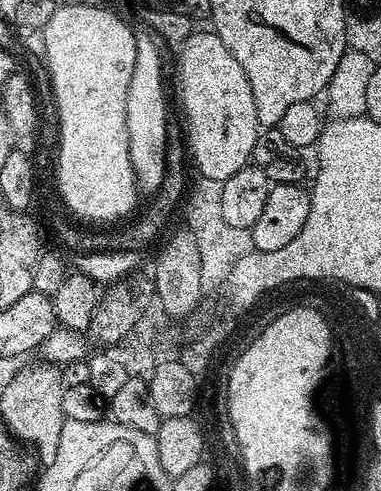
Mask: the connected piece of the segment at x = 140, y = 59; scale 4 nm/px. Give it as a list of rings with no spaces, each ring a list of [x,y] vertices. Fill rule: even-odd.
[[[135,28],[135,63],[127,89],[127,131],[131,165],[136,171],[137,192],[143,198],[151,198],[165,177],[165,149],[170,134],[166,97],[162,83],[162,61],[155,36],[145,28]]]

